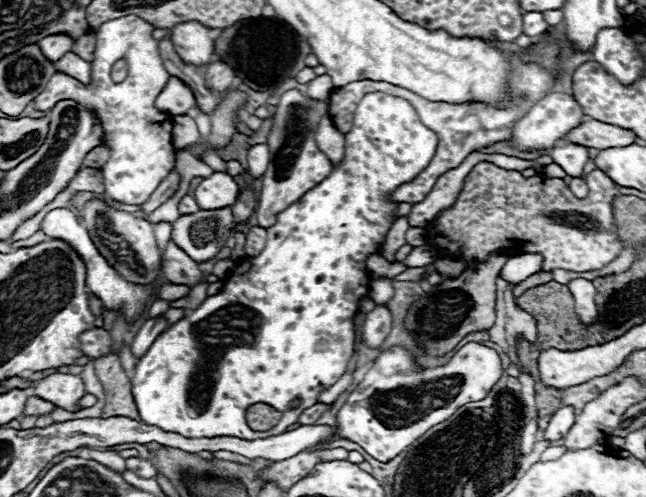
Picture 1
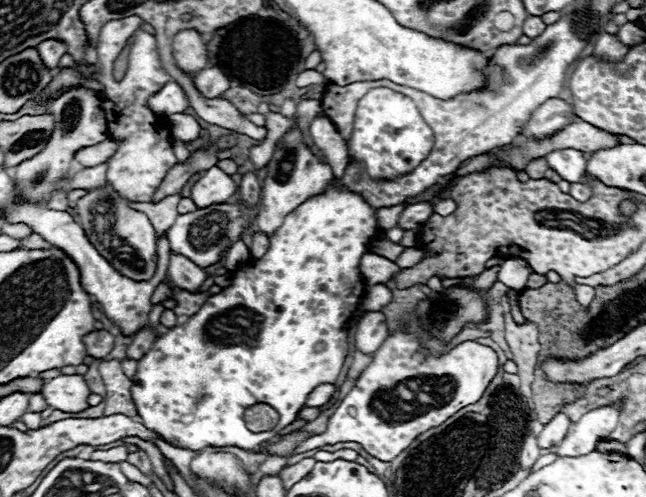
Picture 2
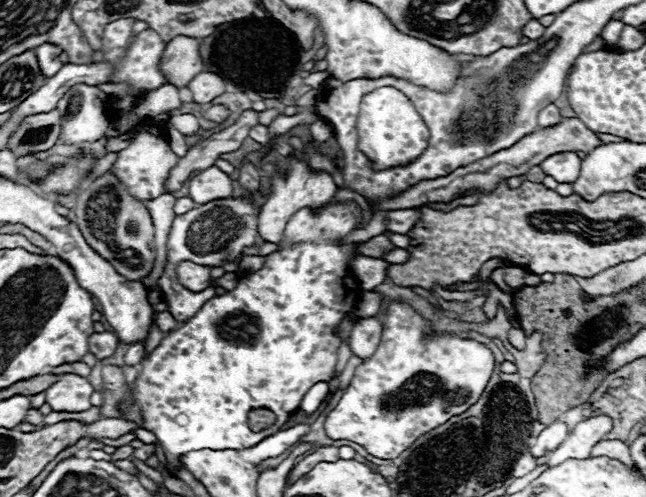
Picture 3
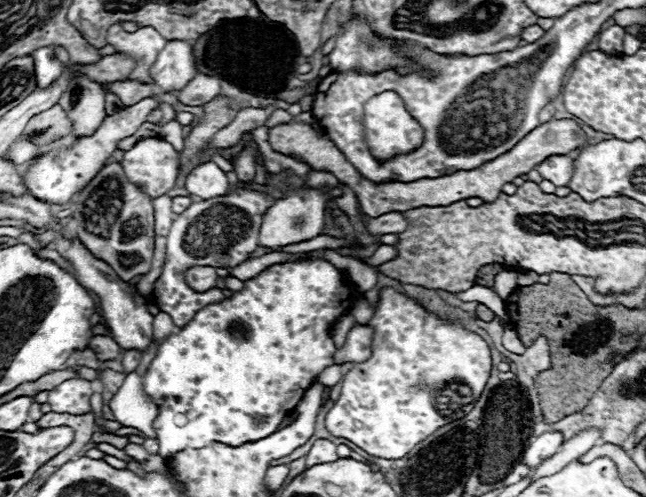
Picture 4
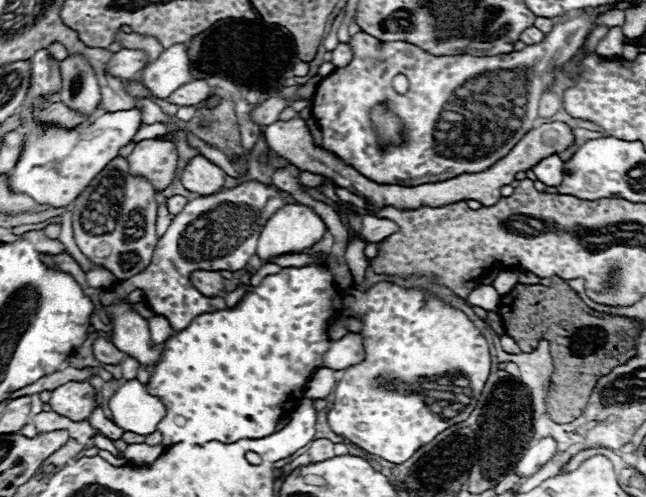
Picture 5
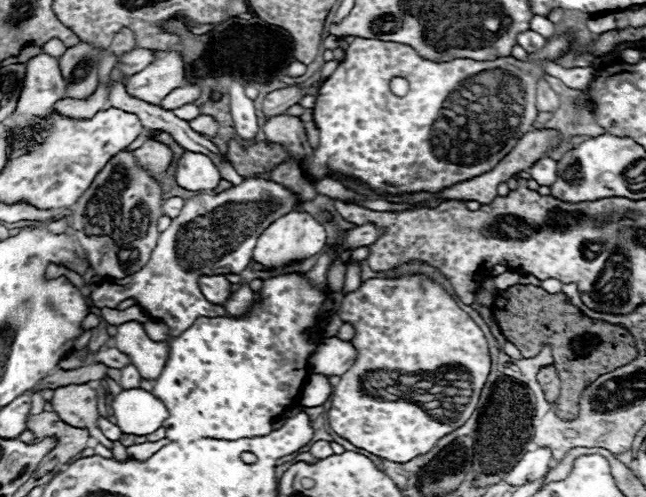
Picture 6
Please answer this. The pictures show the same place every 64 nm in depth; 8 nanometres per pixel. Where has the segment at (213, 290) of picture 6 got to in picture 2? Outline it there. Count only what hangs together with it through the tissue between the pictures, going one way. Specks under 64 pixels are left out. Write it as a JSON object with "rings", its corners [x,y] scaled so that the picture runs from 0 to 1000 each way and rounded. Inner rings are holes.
{"rings":[[[276,511],[263,515],[260,555],[276,579],[285,579],[285,584],[294,584],[294,588],[307,588],[310,575],[316,571],[316,563],[322,559],[316,539],[303,535],[297,523],[276,515]]]}

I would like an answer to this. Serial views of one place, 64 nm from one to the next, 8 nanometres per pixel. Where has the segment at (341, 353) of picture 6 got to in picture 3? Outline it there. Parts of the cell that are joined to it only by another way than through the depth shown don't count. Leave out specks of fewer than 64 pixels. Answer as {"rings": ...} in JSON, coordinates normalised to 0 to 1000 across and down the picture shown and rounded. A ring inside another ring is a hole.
{"rings":[[[567,640],[554,644],[542,668],[542,708],[560,724],[573,720],[588,688],[591,652],[585,640]]]}

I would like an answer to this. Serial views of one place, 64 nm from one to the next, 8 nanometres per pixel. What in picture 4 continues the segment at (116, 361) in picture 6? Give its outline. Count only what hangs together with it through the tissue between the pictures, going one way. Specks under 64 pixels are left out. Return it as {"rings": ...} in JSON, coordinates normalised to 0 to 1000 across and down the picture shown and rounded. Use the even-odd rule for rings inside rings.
{"rings":[[[146,676],[139,684],[139,700],[146,704],[152,724],[180,724],[186,716],[186,696],[170,676]]]}

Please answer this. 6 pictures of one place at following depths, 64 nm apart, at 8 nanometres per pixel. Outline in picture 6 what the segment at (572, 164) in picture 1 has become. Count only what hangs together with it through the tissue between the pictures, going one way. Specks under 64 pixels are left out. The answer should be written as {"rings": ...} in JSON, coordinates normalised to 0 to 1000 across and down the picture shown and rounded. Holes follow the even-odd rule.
{"rings":[[[839,314],[824,338],[820,338],[824,362],[830,362],[836,374],[851,374],[861,362],[861,322]]]}

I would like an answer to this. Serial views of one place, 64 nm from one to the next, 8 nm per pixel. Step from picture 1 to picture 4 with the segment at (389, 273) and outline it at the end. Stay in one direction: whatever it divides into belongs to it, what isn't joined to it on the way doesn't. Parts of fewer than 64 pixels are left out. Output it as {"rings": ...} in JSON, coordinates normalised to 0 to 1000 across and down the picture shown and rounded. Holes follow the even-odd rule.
{"rings":[[[492,503],[492,507],[483,507],[477,515],[483,523],[502,519],[502,523],[508,523],[511,531],[517,531],[520,539],[529,539],[529,543],[539,539],[542,543],[542,555],[545,555],[545,567],[551,571],[551,579],[557,588],[567,588],[567,584],[573,584],[573,579],[582,575],[585,543],[579,535],[567,535],[557,523],[548,523],[542,515],[526,515],[520,503]]]}

